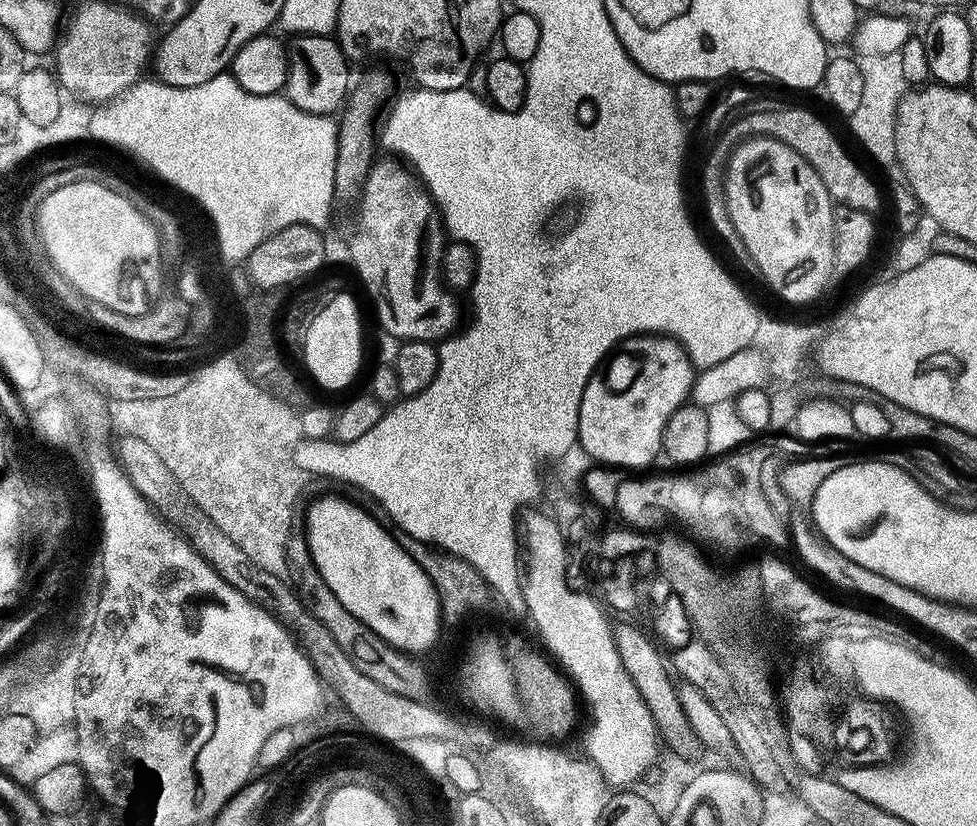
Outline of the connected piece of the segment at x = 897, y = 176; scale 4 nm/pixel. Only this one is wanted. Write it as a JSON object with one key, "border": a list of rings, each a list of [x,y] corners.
{"border":[[[894,51],[890,54],[857,55],[856,65],[863,78],[862,99],[859,102],[859,109],[851,113],[848,118],[855,136],[860,143],[864,144],[865,150],[884,170],[888,178],[888,186],[892,190],[892,198],[896,204],[896,220],[901,235],[914,231],[921,211],[921,206],[910,186],[910,180],[906,176],[905,167],[902,166],[897,156],[897,106],[900,105],[902,96],[910,88],[904,55],[903,51]]]}

